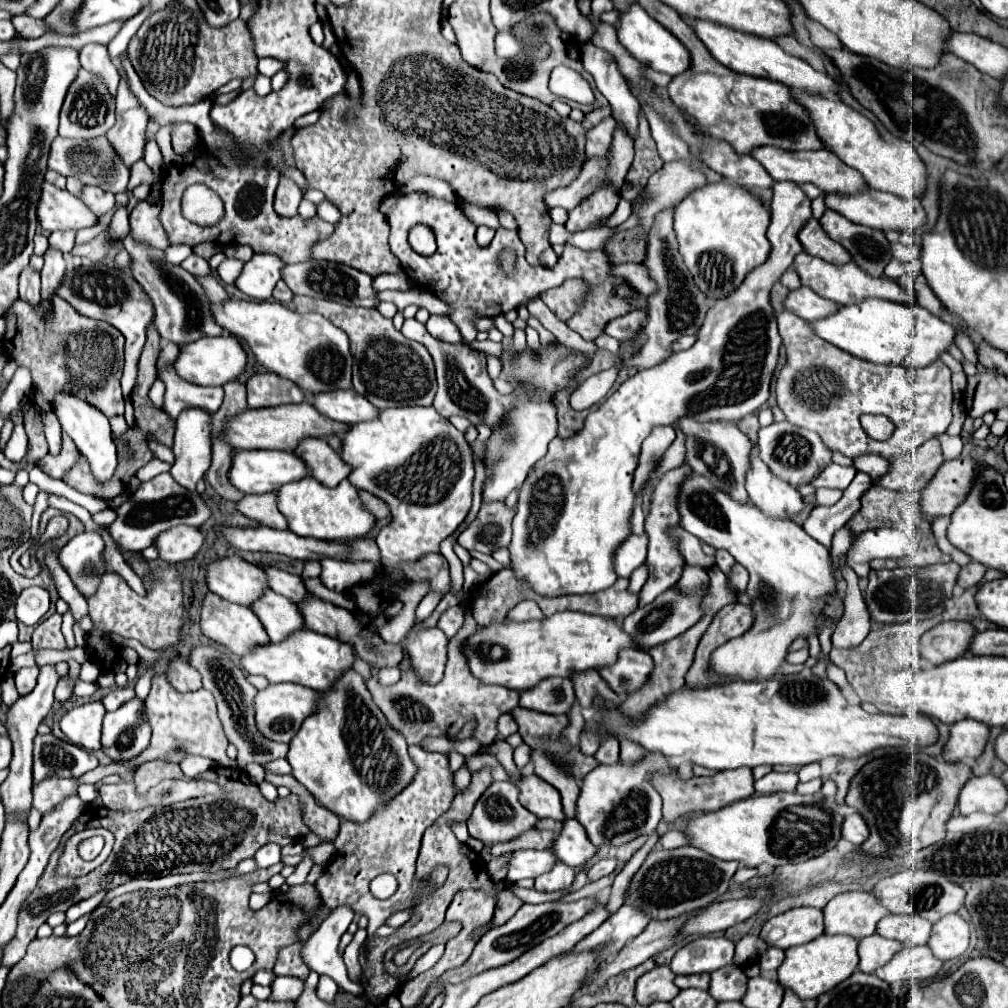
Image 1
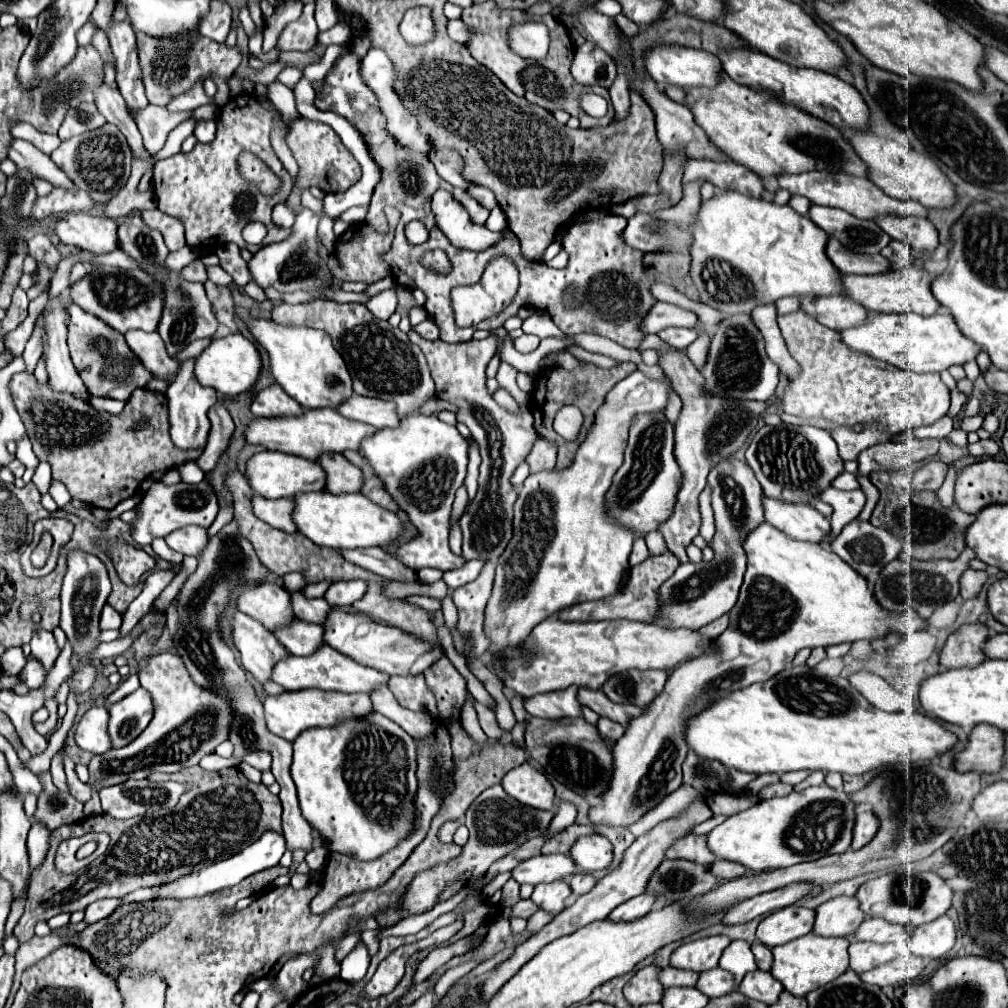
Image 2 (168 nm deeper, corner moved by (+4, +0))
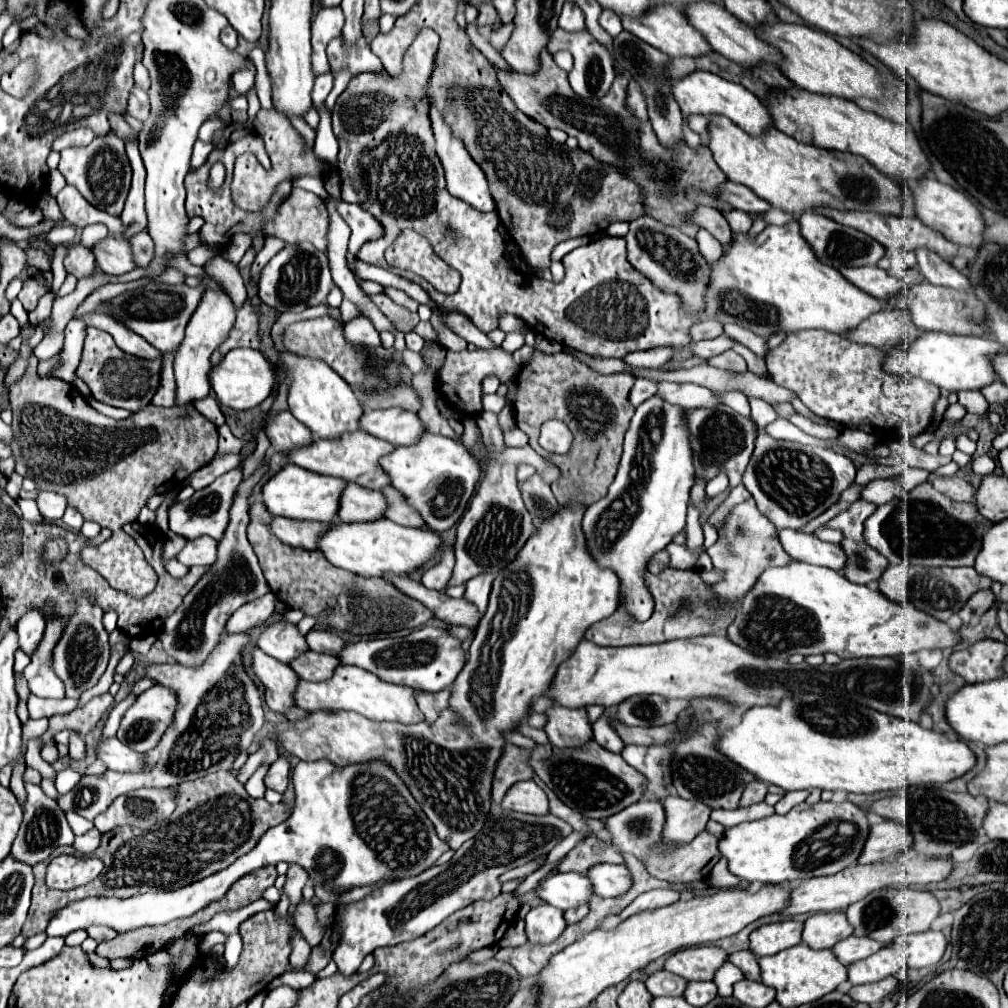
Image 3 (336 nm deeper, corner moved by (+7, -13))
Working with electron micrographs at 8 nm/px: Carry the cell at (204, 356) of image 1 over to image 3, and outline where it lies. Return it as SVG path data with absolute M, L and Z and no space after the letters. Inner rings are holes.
M234 349L228 351L222 361L212 367L210 371L210 387L218 395L218 401L234 411L252 409L260 405L272 391L276 381L276 373L272 369L272 363L264 359L264 355L256 349Z

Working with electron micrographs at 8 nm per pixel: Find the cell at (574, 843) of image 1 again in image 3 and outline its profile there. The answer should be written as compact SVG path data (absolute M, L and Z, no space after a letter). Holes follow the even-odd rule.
M600 863L596 867L590 867L586 877L592 881L594 893L600 897L618 897L624 895L630 885L630 873L624 865L610 865L610 863Z

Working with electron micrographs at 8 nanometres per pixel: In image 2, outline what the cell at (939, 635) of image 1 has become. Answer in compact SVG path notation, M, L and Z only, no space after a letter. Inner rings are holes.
M985 624L961 626L953 632L941 650L941 666L949 668L975 668L987 660L983 644L989 638L989 628Z

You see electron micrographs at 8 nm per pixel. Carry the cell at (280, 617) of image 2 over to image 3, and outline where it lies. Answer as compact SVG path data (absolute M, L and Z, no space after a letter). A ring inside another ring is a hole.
M284 619L274 621L274 623L264 623L262 635L258 635L256 643L264 653L276 657L282 663L290 663L292 659L296 659L308 649L296 625L286 623Z

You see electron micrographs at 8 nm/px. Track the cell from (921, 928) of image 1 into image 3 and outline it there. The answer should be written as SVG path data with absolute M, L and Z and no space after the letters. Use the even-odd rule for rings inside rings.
M850 935L848 939L842 939L840 943L834 945L834 953L836 957L844 963L844 965L850 965L854 961L860 961L860 959L866 959L870 955L874 955L876 951L880 951L884 947L884 943L880 941L872 941L868 937L856 937L856 935Z

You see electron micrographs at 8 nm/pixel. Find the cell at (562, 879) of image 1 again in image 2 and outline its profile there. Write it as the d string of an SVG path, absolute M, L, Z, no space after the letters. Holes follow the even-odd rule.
M559 880L555 884L539 884L535 886L531 900L545 912L551 912L553 916L563 912L565 908L565 900L571 894L571 888L565 880Z

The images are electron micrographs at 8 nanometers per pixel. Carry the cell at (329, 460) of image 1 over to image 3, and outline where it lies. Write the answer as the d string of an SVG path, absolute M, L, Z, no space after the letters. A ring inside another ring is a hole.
M350 481L342 489L338 519L344 523L374 521L374 519L382 517L384 509L386 509L386 501L380 491L360 487Z

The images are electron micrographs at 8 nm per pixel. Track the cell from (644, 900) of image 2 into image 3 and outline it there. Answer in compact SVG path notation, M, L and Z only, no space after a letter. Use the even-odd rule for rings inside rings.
M654 889L654 891L646 891L642 893L640 897L636 897L618 917L620 921L632 917L632 915L638 915L642 911L652 911L652 909L658 909L658 907L666 907L666 905L672 905L680 899L680 893L678 891L672 891L672 889Z

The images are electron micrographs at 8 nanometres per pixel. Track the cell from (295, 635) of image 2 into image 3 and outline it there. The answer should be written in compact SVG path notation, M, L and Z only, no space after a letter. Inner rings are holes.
M308 649L308 653L302 653L296 657L296 661L290 663L290 667L296 671L300 679L306 681L324 681L332 677L332 671L338 665L338 657L330 653L318 653Z

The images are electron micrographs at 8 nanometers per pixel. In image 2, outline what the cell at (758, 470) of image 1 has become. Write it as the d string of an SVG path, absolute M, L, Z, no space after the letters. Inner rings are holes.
M765 496L763 508L765 520L793 540L821 544L831 534L829 520L809 504L783 504L781 500L771 500Z

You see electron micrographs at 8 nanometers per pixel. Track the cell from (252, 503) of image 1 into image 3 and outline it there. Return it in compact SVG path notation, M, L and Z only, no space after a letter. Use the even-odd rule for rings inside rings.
M274 517L270 523L270 531L286 545L300 549L316 549L318 535L328 529L328 523L316 521L296 521L286 517Z

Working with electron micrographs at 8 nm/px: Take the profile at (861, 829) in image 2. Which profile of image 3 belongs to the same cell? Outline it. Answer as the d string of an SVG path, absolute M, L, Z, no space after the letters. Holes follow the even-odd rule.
M882 821L878 825L872 825L868 833L868 841L864 843L864 849L858 857L860 865L866 863L876 863L886 859L888 855L900 851L900 849L912 847L912 835L906 829L906 825L900 825L896 821Z

